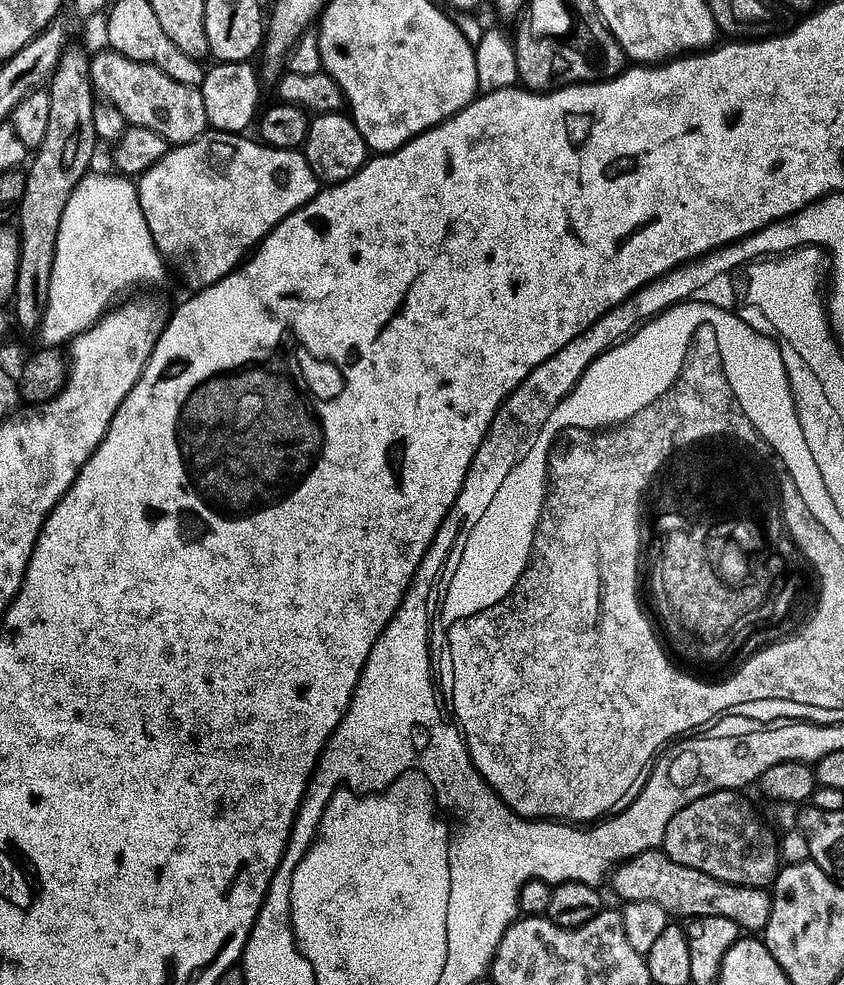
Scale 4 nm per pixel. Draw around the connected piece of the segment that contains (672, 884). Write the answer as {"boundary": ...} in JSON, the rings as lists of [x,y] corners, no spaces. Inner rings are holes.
{"boundary":[[[660,850],[641,852],[633,860],[624,861],[611,873],[610,884],[611,880],[620,902],[654,903],[662,906],[662,910],[666,910],[672,918],[681,916],[684,920],[697,919],[696,921],[710,916],[730,918],[730,922],[734,922],[748,934],[763,933],[770,922],[773,897],[765,889],[739,888],[733,884],[718,882],[710,878],[710,874],[702,874],[702,870],[690,870],[686,866],[675,864]]]}

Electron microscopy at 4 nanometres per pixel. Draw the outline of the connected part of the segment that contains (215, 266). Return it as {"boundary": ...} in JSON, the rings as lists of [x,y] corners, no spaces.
{"boundary":[[[225,135],[223,142],[228,148],[220,148],[220,152],[216,152],[216,164],[212,164],[212,168],[208,168],[208,164],[204,164],[204,168],[196,168],[196,180],[192,180],[192,172],[188,172],[188,176],[184,176],[184,192],[180,192],[180,188],[176,188],[176,192],[172,192],[172,188],[164,192],[164,168],[154,167],[139,177],[141,206],[157,249],[173,269],[176,267],[180,271],[181,278],[192,290],[214,286],[237,271],[249,253],[259,248],[282,221],[294,215],[299,208],[305,208],[322,191],[321,181],[317,180],[308,159],[299,151],[282,152],[255,139],[244,139],[248,138]]]}

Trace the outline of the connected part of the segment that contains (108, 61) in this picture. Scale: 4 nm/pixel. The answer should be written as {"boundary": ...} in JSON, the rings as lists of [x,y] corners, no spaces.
{"boundary":[[[104,50],[101,56],[93,55],[91,63],[95,95],[117,107],[131,127],[157,132],[172,146],[194,143],[209,131],[201,89],[182,86],[182,82],[174,82],[174,78],[162,70],[139,64],[111,50]]]}

